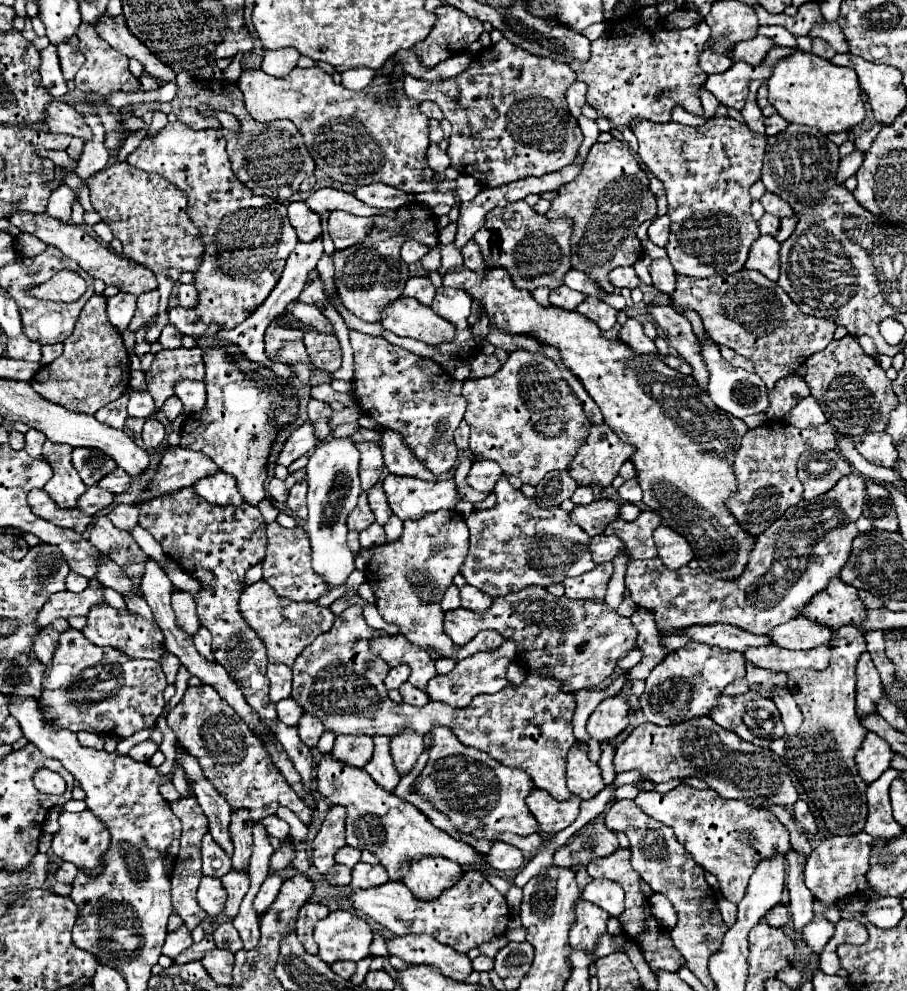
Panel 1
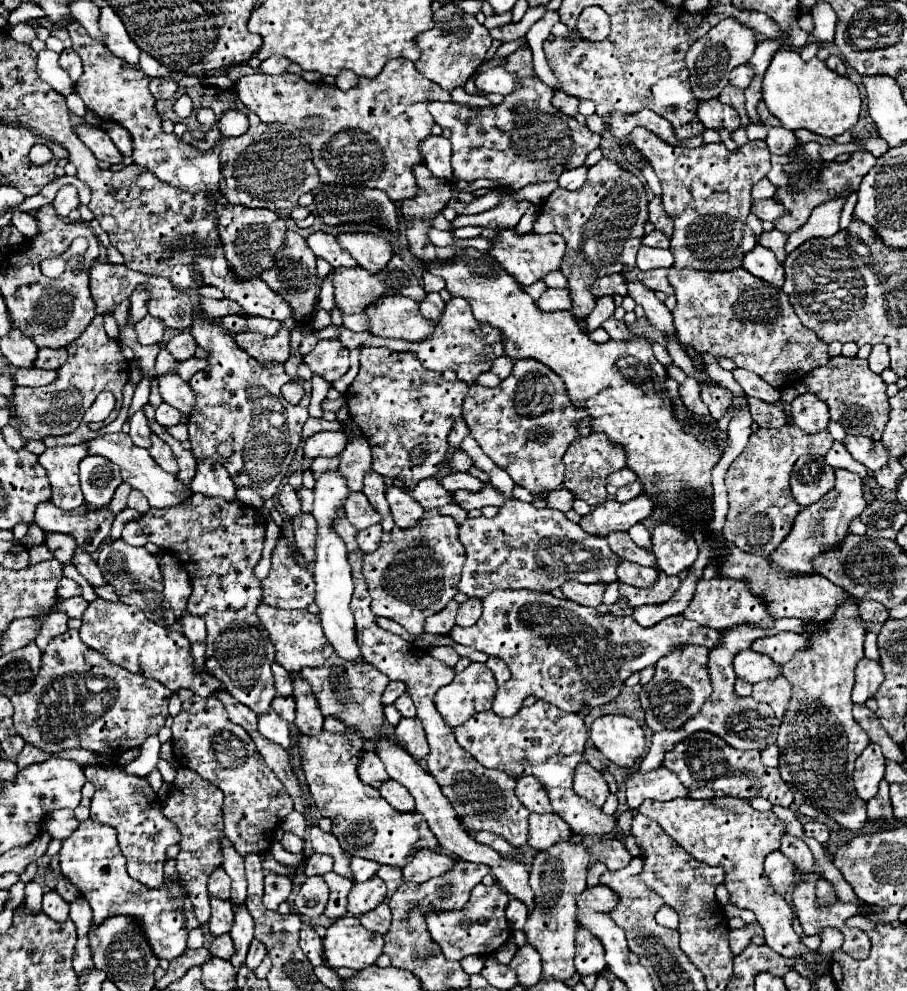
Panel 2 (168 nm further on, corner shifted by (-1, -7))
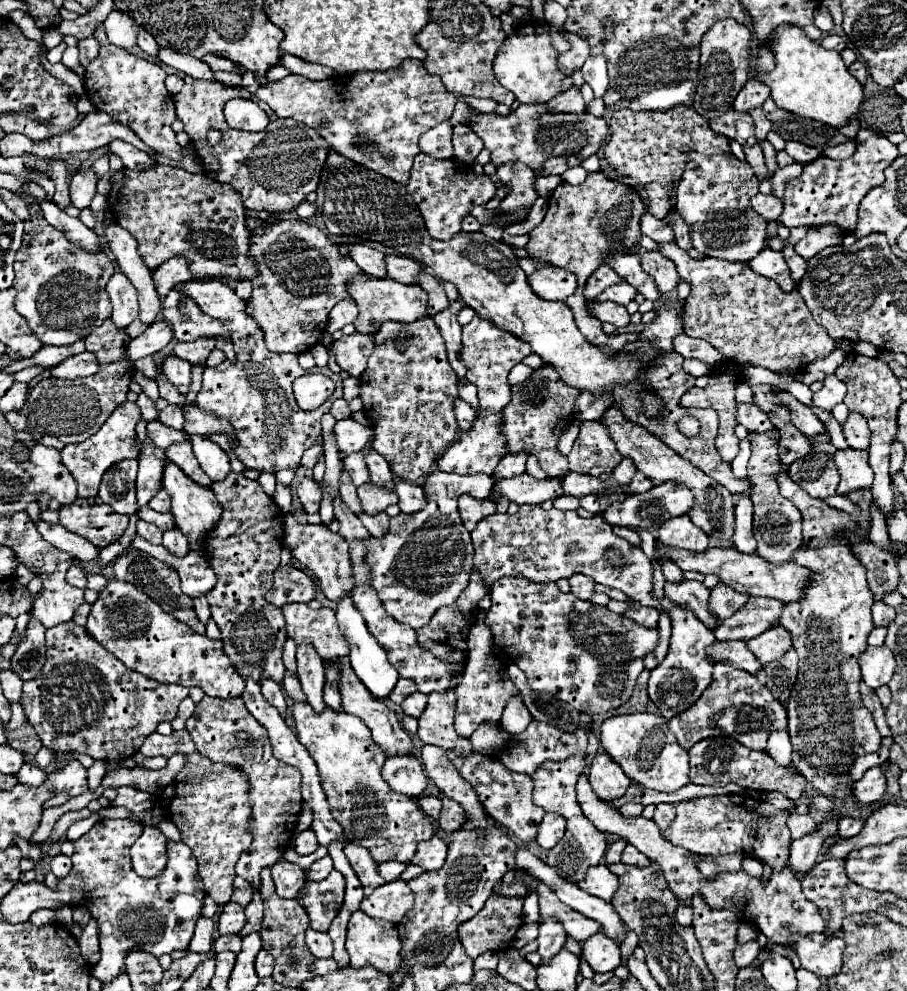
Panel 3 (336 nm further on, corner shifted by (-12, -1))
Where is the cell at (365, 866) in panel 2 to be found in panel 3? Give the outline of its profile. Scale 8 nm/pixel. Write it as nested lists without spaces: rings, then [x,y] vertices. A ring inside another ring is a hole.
[[[385,861],[385,863],[379,863],[377,869],[379,869],[379,875],[381,875],[385,881],[393,881],[393,879],[399,879],[399,875],[401,875],[403,869],[405,869],[405,863]]]

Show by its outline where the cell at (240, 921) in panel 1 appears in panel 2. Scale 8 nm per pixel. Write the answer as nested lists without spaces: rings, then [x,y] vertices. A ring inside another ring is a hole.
[[[254,939],[254,941],[250,943],[248,957],[246,957],[246,965],[248,965],[248,969],[254,971],[254,969],[262,963],[264,957],[266,957],[266,949],[264,949],[264,945],[262,945],[258,939]]]

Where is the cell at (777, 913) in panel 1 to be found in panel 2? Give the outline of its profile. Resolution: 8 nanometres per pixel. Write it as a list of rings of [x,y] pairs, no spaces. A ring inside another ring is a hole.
[[[684,797],[666,803],[644,801],[638,811],[650,819],[656,819],[664,833],[670,835],[696,861],[722,865],[726,869],[724,883],[732,895],[730,901],[740,909],[754,911],[756,921],[764,931],[766,945],[782,957],[802,957],[816,971],[822,961],[820,953],[802,945],[800,937],[792,929],[793,910],[784,897],[774,891],[768,877],[764,875],[764,859],[768,853],[780,849],[780,839],[786,831],[784,821],[780,821],[774,811],[756,811],[746,799],[736,797],[714,797],[708,801],[694,801]]]

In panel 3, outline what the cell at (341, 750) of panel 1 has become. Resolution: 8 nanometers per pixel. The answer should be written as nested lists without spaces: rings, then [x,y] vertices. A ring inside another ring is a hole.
[[[387,757],[381,775],[393,791],[403,795],[419,795],[427,787],[425,771],[415,757]]]

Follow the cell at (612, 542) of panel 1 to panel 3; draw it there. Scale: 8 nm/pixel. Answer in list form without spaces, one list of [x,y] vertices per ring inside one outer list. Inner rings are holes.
[[[665,581],[665,595],[669,601],[673,601],[679,607],[685,607],[695,613],[697,619],[701,619],[707,627],[717,627],[719,623],[713,619],[713,615],[707,609],[709,601],[709,589],[699,583],[699,581],[679,581],[679,583],[669,583]]]

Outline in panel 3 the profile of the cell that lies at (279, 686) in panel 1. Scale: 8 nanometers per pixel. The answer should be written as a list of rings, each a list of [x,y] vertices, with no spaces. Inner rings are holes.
[[[289,639],[289,641],[285,643],[285,649],[283,649],[283,663],[285,663],[287,671],[291,671],[291,673],[295,673],[295,671],[297,671],[295,651],[297,651],[297,645],[295,645],[295,641],[291,641],[291,639]]]

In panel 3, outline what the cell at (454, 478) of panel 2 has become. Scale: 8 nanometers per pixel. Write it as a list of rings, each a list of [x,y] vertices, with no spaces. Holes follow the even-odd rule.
[[[433,471],[423,489],[427,497],[427,507],[413,513],[413,515],[397,515],[391,517],[391,527],[383,539],[369,539],[367,541],[367,563],[371,567],[371,587],[379,593],[379,599],[385,605],[385,611],[397,619],[399,623],[411,625],[413,629],[425,627],[433,613],[457,601],[457,597],[467,587],[471,569],[473,569],[473,543],[467,529],[463,529],[459,511],[457,511],[457,497],[469,493],[473,497],[487,497],[493,485],[493,477],[483,473],[475,475],[451,475],[443,471]]]

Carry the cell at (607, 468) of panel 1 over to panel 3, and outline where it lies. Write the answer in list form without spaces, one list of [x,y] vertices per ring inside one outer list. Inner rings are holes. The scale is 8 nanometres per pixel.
[[[601,421],[581,423],[579,437],[573,443],[569,453],[569,469],[575,473],[585,473],[597,477],[599,481],[609,481],[615,465],[621,461],[621,453],[615,447],[615,441],[607,435],[607,429]]]

